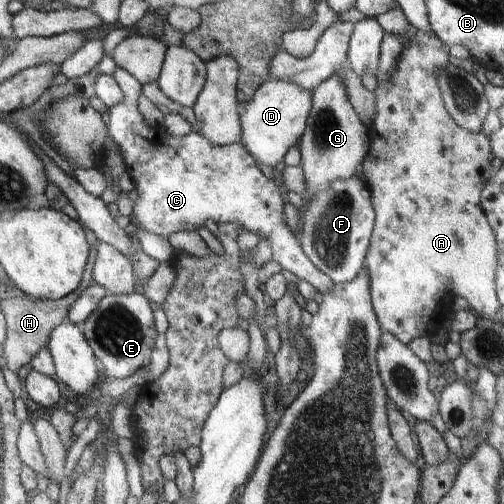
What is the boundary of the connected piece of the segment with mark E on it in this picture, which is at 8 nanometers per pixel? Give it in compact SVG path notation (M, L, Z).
M93 285L72 308L71 322L82 325L108 378L127 379L151 366L160 334L152 302L143 291L133 295L112 295L102 285Z

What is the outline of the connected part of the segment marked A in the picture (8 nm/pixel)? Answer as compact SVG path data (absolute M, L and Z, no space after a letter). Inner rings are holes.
M416 30L414 33L413 39L411 42L407 42L405 46L402 46L399 57L396 59L396 62L393 64L392 70L385 76L385 79L377 86L376 90L373 92L376 97L376 104L375 104L375 117L373 118L373 121L370 122L369 129L371 131L371 145L368 149L368 154L366 155L366 158L362 161L362 164L360 166L360 170L358 170L358 173L356 176L364 182L364 184L368 187L368 190L370 190L370 200L372 208L375 212L375 223L373 226L373 233L371 236L371 241L367 250L367 255L365 258L365 268L367 269L367 272L369 274L369 291L371 296L371 303L375 312L375 315L377 316L379 327L382 331L388 332L390 334L393 334L400 342L403 342L404 344L408 344L411 340L419 339L428 337L429 339L431 336L439 331L441 328L444 328L446 324L448 324L450 317L454 313L452 306L453 306L453 299L456 298L456 296L460 295L460 298L466 298L469 302L470 308L474 308L476 310L477 315L480 317L484 317L487 319L492 320L494 318L494 315L496 312L499 311L499 308L501 306L500 301L497 297L496 292L496 269L497 269L497 242L495 239L494 231L492 230L492 227L489 225L488 219L486 218L486 215L484 214L484 211L481 207L481 192L484 188L484 185L487 183L487 180L493 175L491 172L491 164L492 160L494 158L492 151L490 150L490 143L489 138L486 135L483 135L482 133L473 133L468 132L467 130L464 130L461 126L458 126L456 122L454 122L454 119L450 116L450 113L446 110L446 107L444 106L442 97L441 97L441 90L439 89L439 75L441 74L441 71L444 71L446 67L449 66L450 62L448 61L448 52L444 49L445 44L430 30L421 31Z

